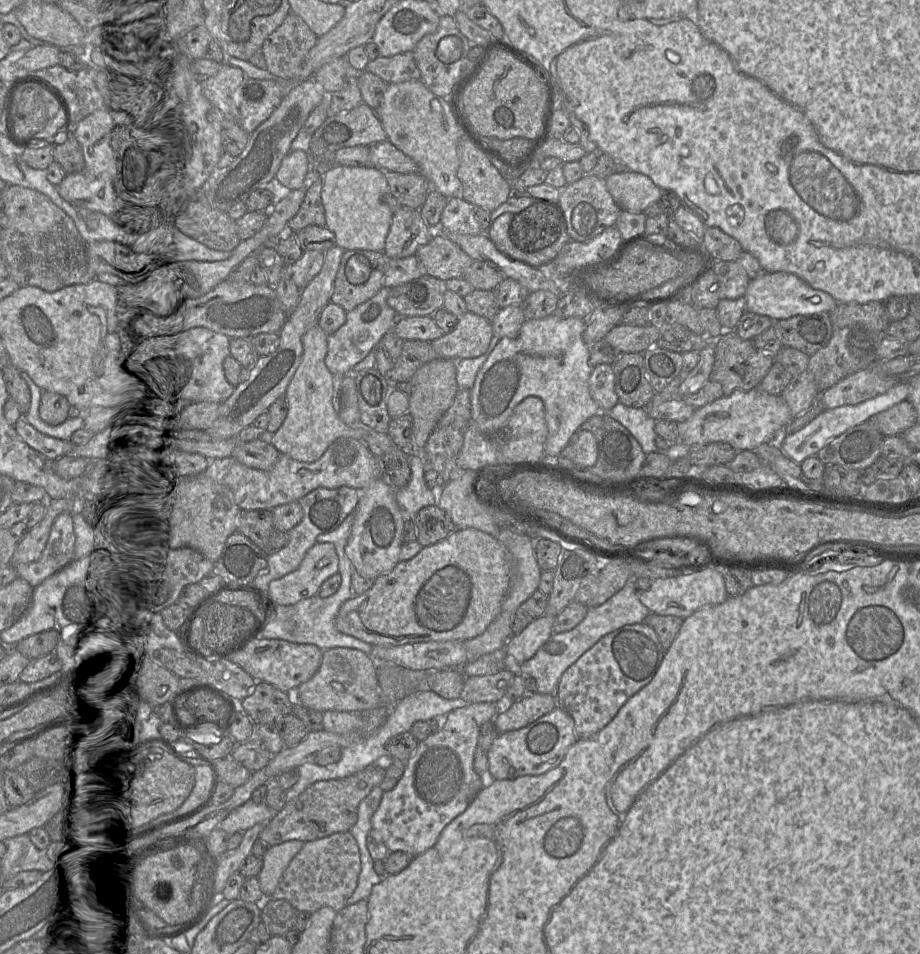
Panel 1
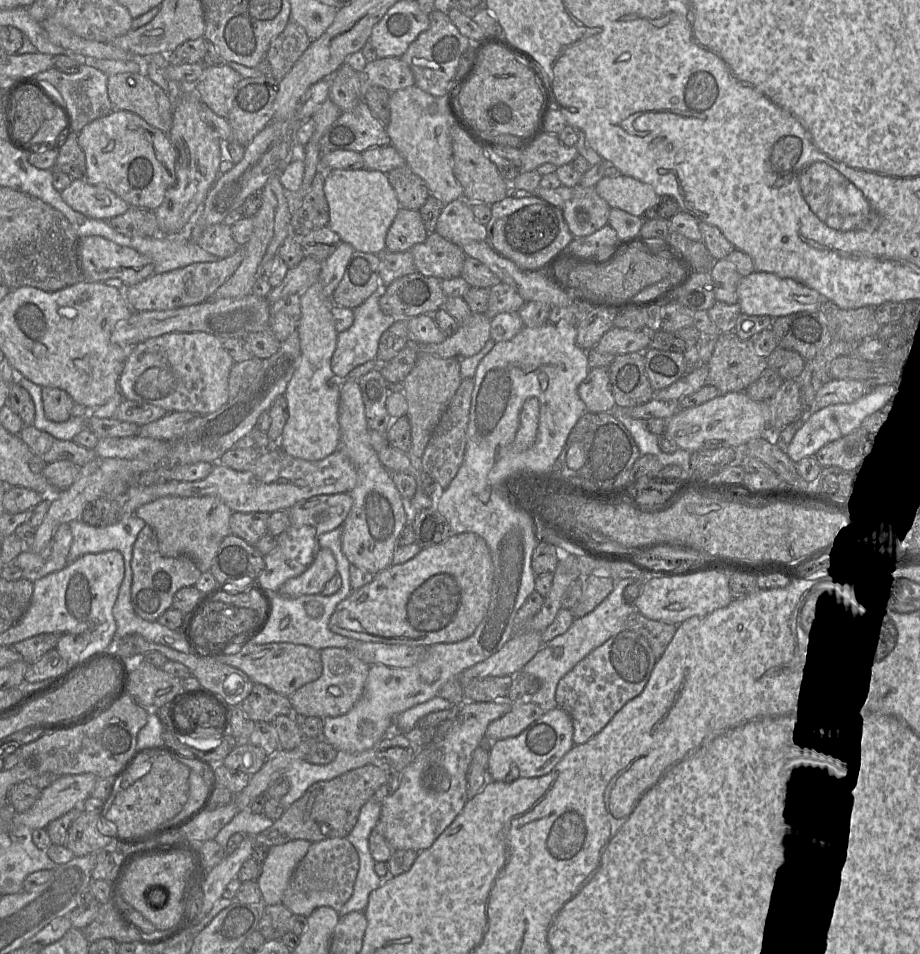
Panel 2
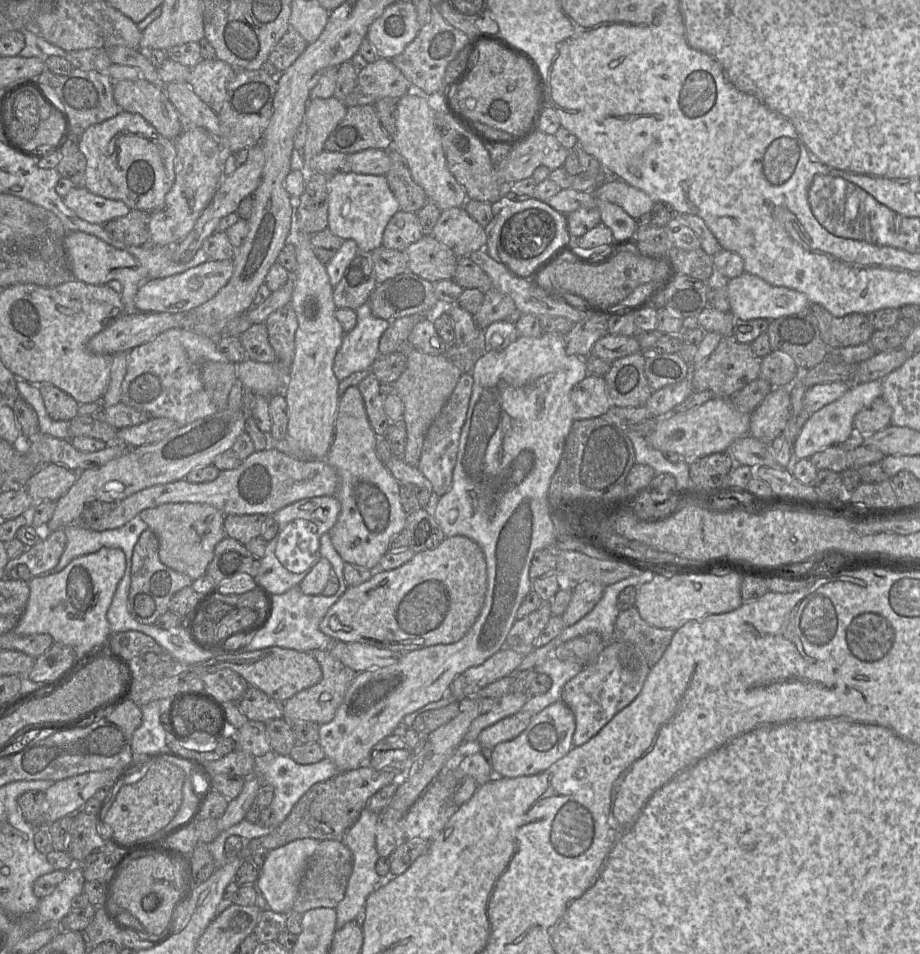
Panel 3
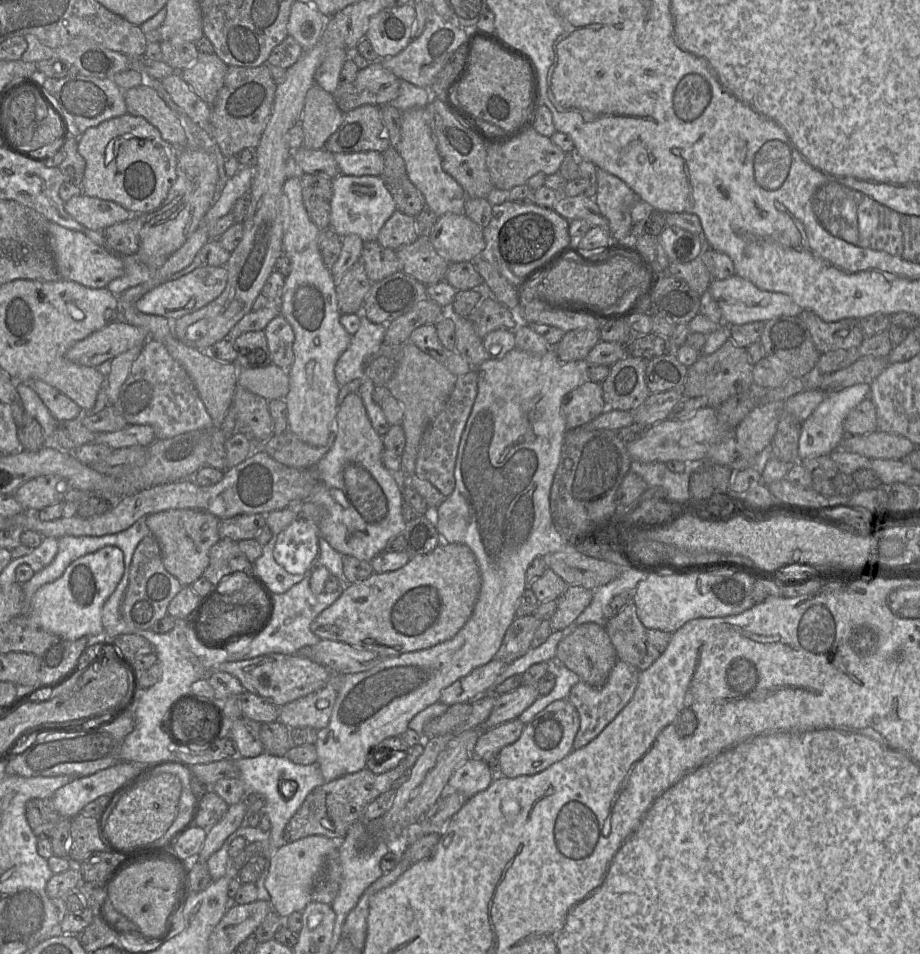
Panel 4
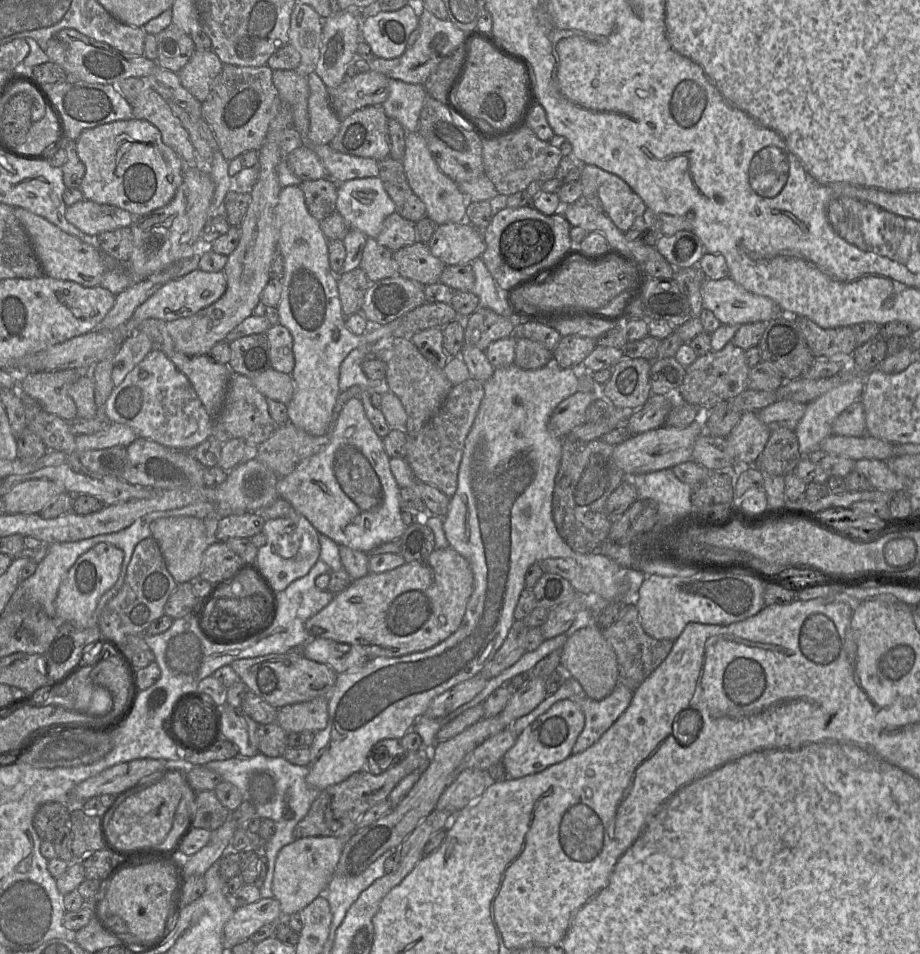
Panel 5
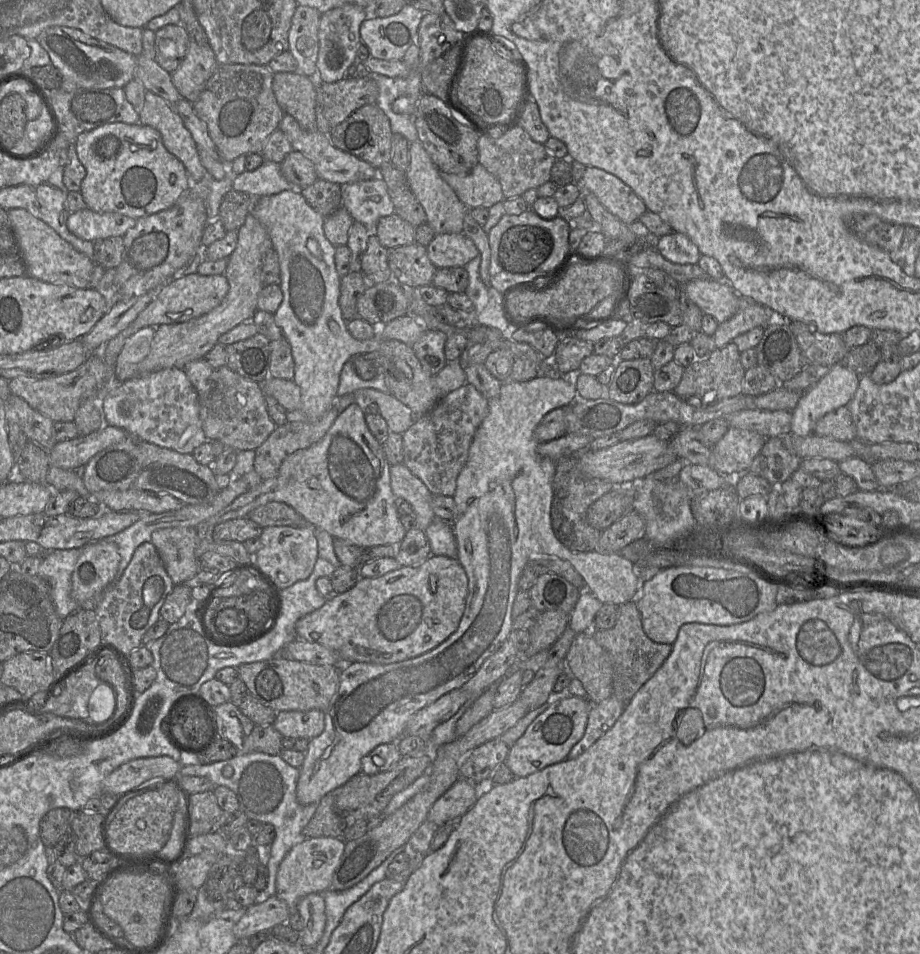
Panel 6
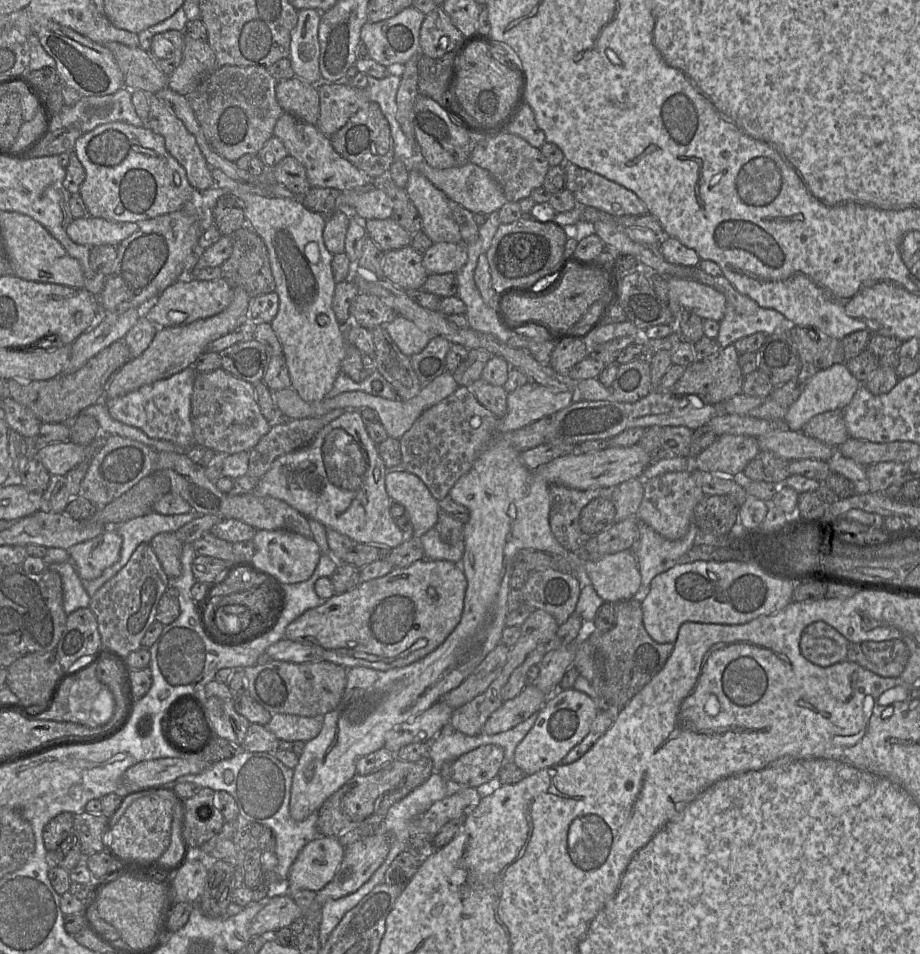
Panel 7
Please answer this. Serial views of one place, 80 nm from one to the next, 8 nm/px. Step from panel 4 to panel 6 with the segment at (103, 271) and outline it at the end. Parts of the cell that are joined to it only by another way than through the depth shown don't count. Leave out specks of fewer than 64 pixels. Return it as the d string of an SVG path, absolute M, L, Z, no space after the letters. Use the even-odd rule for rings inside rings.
M25 209L8 210L8 218L18 243L26 275L48 283L67 284L76 288L90 288L96 263L77 251L57 232Z

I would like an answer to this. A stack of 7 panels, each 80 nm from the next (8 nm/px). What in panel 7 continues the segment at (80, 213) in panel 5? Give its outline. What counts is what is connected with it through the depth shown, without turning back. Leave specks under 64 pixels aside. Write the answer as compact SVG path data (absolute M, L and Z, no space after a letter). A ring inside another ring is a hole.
M86 215L73 219L67 227L70 239L89 247L111 244L118 245L138 229L136 222L116 222Z

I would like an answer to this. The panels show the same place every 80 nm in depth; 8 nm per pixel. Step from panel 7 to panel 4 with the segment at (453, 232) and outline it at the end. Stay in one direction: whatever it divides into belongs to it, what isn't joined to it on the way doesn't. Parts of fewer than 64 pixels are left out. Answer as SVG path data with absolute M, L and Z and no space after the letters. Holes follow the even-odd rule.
M412 108L401 114L401 139L397 152L402 157L410 182L422 193L426 208L438 217L446 214L464 214L465 201L468 198L463 188L442 168L441 158L431 129L427 123L425 108Z

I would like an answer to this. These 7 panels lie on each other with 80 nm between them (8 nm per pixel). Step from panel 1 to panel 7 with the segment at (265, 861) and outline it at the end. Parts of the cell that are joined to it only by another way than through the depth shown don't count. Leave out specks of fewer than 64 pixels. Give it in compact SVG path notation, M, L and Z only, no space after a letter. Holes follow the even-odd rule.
M319 837L306 844L290 867L288 893L299 889L318 892L334 877L343 858L345 847L338 838Z

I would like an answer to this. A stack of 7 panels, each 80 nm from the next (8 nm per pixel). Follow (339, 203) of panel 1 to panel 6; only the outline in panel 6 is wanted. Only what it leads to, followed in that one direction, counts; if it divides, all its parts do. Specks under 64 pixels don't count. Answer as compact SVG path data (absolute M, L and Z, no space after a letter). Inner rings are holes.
M379 176L340 185L342 203L354 221L374 230L380 218L395 212L387 186Z

